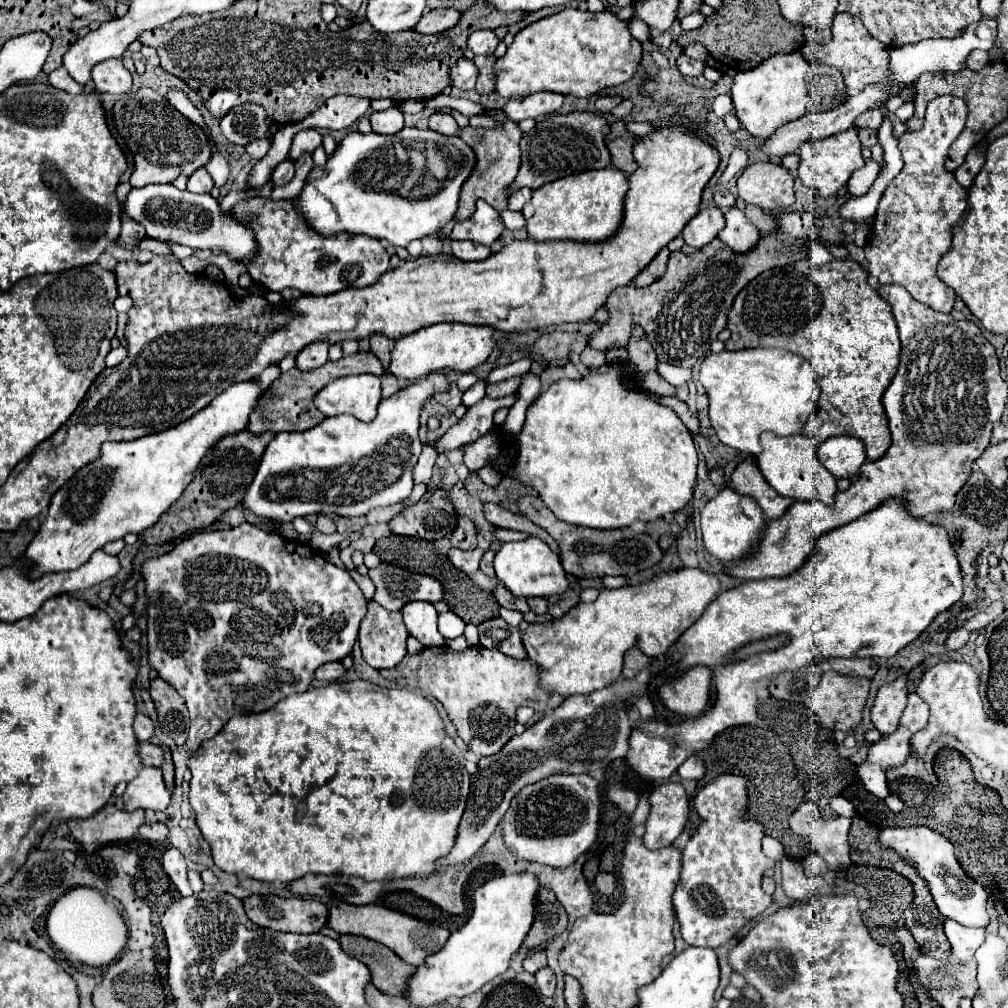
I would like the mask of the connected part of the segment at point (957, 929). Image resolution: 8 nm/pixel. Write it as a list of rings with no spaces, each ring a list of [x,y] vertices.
[[[951,919],[945,921],[945,935],[947,935],[951,949],[953,949],[953,955],[957,959],[971,959],[973,953],[985,941],[985,929],[963,927],[963,925],[959,925],[957,921],[951,921]]]

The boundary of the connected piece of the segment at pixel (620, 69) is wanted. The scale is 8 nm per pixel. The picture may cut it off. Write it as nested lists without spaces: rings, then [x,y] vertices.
[[[569,7],[551,17],[531,23],[529,27],[525,27],[515,35],[515,41],[509,45],[505,57],[495,61],[495,93],[503,99],[517,99],[537,91],[589,97],[605,87],[613,87],[629,81],[639,61],[641,61],[641,43],[631,37],[625,21],[617,19],[617,15],[609,11],[591,13],[591,11],[579,11]]]

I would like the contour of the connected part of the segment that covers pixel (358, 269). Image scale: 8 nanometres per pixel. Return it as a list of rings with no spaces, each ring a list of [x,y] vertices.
[[[241,199],[231,213],[251,227],[259,243],[261,255],[255,255],[245,267],[251,279],[267,291],[293,287],[301,293],[331,295],[349,287],[369,287],[389,269],[389,253],[381,241],[367,239],[367,235],[331,235],[331,239],[323,239],[303,223],[303,215],[297,215],[291,199]]]

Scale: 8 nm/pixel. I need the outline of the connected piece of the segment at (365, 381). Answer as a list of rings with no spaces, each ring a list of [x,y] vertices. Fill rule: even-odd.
[[[349,375],[333,379],[315,395],[315,407],[325,417],[349,413],[359,421],[371,421],[381,401],[381,377]]]

